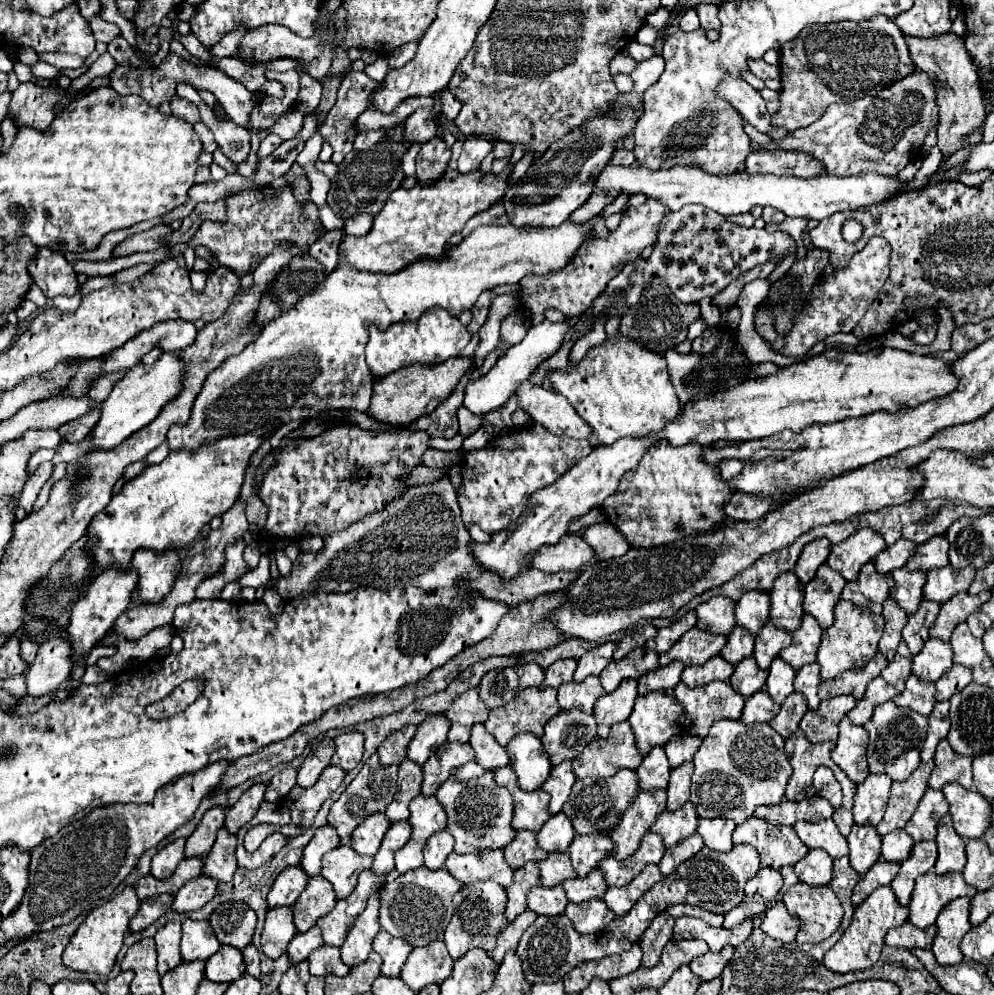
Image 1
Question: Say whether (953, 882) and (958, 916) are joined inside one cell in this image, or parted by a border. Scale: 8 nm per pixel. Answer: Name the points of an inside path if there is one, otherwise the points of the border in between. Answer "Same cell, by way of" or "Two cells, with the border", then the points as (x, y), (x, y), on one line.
Two cells, with the border (936, 924), (937, 918), (940, 916), (942, 909), (945, 909), (952, 901), (955, 901), (956, 899), (958, 899), (958, 897), (968, 896), (971, 898)

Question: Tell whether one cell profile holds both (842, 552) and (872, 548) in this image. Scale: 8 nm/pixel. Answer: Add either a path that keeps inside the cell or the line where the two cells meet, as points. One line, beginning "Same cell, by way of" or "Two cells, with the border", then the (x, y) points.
Same cell, by way of (856, 547)

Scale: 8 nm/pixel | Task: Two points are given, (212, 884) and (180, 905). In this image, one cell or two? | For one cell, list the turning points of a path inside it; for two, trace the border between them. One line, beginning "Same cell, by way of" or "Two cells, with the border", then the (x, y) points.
Same cell, by way of (201, 901)

